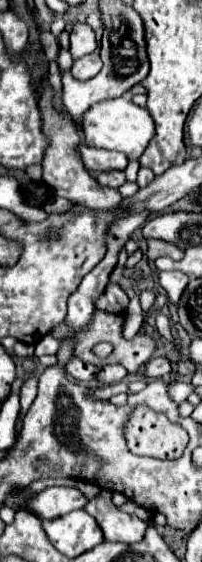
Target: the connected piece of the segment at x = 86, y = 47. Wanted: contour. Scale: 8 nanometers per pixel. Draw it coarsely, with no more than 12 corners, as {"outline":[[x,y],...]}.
{"outline":[[86,23],[70,31],[72,59],[94,53],[98,47],[94,31]]}

